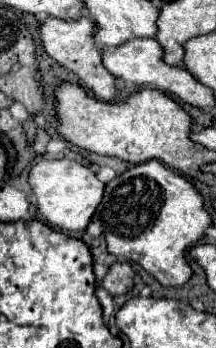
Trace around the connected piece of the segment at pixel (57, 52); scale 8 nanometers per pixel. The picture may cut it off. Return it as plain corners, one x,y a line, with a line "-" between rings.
80,16
76,20
60,20
60,18
46,18
40,28
40,42
44,46
44,52
48,56
52,56
58,64
62,64
64,68
68,68
70,72
74,72
88,90
92,90
92,94
98,100
114,100
116,98
116,78
106,72
104,64
102,64
102,56
100,56
100,48
94,44
94,22
90,20
90,16

